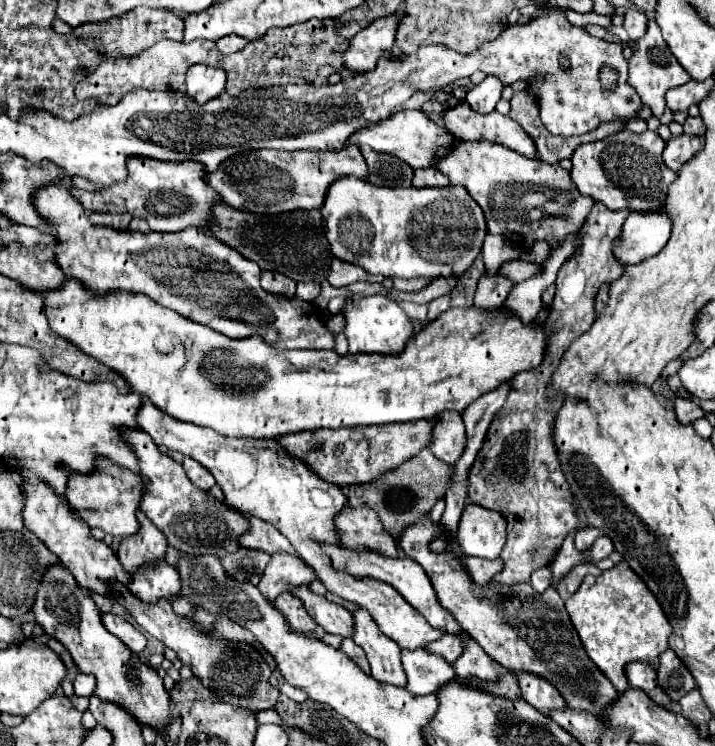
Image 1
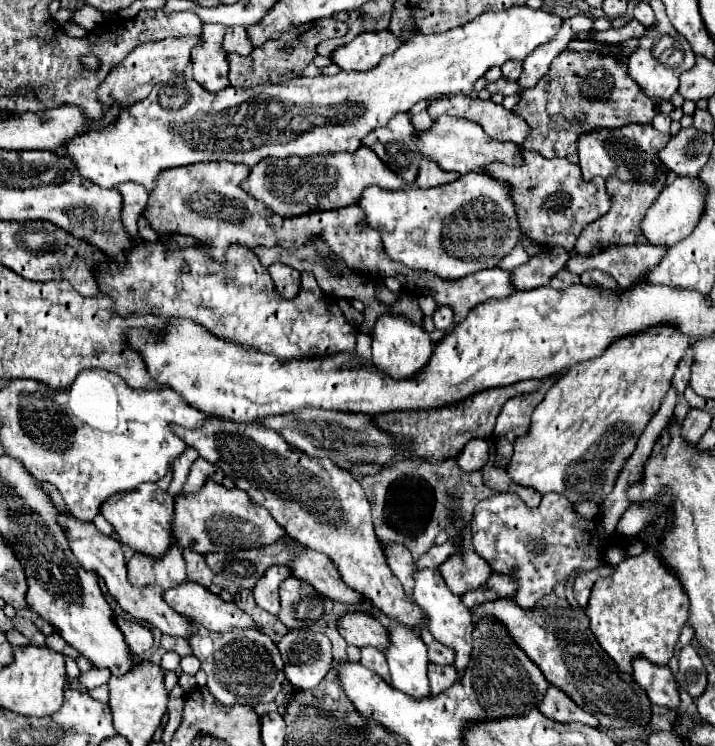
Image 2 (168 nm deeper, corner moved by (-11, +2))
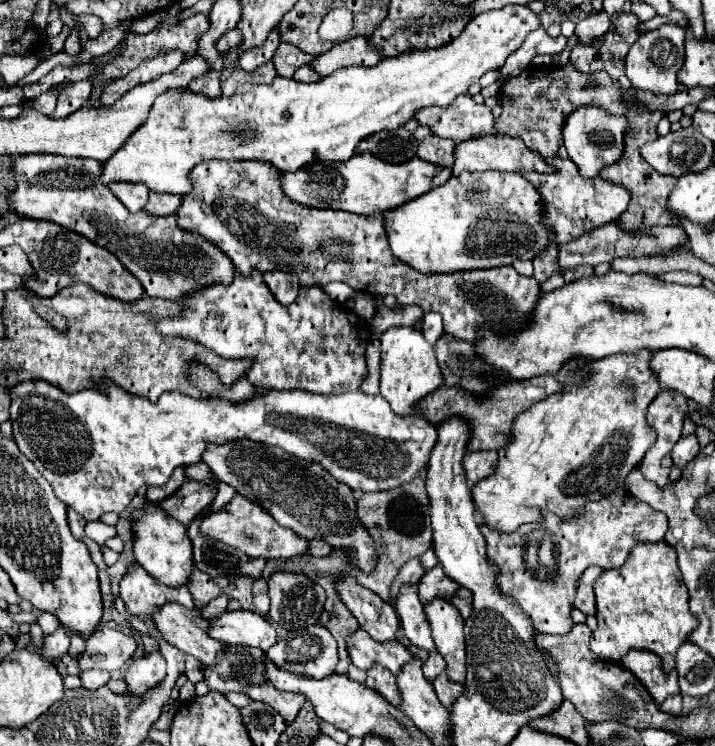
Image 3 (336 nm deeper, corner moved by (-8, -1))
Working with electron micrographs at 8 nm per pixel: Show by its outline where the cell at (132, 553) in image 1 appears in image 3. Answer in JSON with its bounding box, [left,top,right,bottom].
[121,567,193,617]

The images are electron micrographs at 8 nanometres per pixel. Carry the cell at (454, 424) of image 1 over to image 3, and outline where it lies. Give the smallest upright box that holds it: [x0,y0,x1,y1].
[463,451,497,487]

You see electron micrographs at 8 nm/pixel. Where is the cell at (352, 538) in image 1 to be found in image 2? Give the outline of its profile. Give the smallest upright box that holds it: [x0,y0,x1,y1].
[382,542,416,596]

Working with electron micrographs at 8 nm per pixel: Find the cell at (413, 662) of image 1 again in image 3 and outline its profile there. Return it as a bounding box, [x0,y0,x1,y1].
[433,673,465,709]

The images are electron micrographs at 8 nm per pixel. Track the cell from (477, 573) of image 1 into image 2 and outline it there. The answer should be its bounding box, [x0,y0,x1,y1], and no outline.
[438,550,492,596]

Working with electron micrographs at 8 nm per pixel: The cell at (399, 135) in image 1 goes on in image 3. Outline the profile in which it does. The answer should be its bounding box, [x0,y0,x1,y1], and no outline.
[451,135,553,175]

